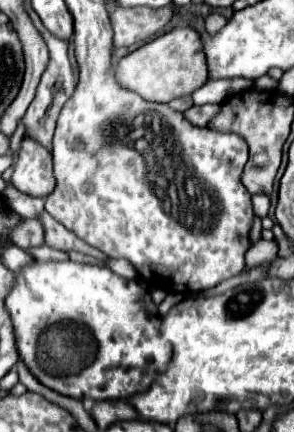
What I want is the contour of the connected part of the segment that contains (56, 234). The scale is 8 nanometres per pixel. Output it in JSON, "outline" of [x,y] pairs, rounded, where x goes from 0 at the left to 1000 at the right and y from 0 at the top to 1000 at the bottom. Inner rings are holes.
{"outline":[[[143,495],[136,500],[143,519],[150,519],[150,532],[156,532],[156,565],[184,579],[211,579],[211,583],[279,583],[279,588],[299,588],[299,593],[320,593],[347,606],[367,602],[367,593],[313,569],[299,569],[293,560],[279,560],[259,542],[245,542],[238,532],[224,532],[197,509],[184,509],[170,495]]]}

